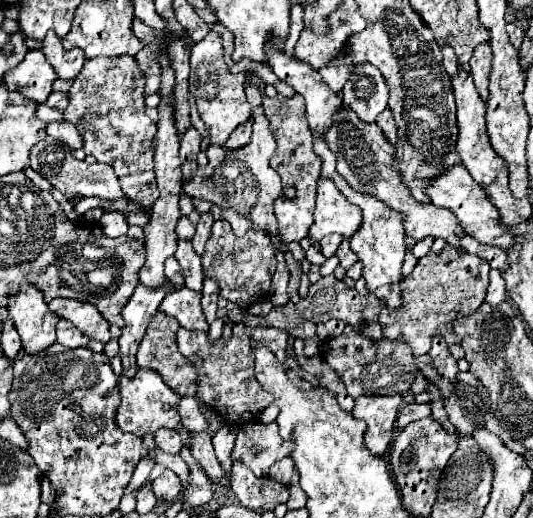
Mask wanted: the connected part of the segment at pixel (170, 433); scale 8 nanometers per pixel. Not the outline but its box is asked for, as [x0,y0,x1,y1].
[154,429,184,455]

